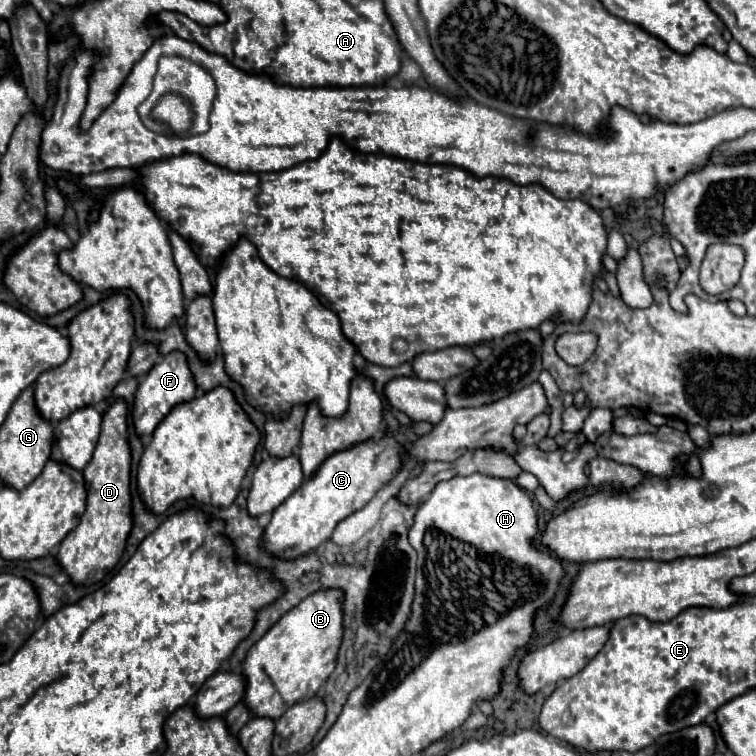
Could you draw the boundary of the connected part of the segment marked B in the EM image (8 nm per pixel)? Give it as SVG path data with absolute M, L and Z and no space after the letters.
M316 591L316 595L308 595L288 611L246 655L244 661L244 677L246 677L246 697L244 701L258 717L278 719L288 707L302 703L314 697L320 687L326 683L330 673L336 669L338 649L344 639L344 607L340 607L340 591Z

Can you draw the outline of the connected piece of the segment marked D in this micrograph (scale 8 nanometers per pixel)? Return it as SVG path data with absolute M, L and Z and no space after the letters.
M116 399L104 413L102 433L92 455L92 461L84 467L86 479L86 511L76 529L72 529L60 545L58 563L66 569L76 585L90 585L104 579L124 553L128 535L132 531L132 493L130 493L132 451L128 443L128 405L124 399Z

